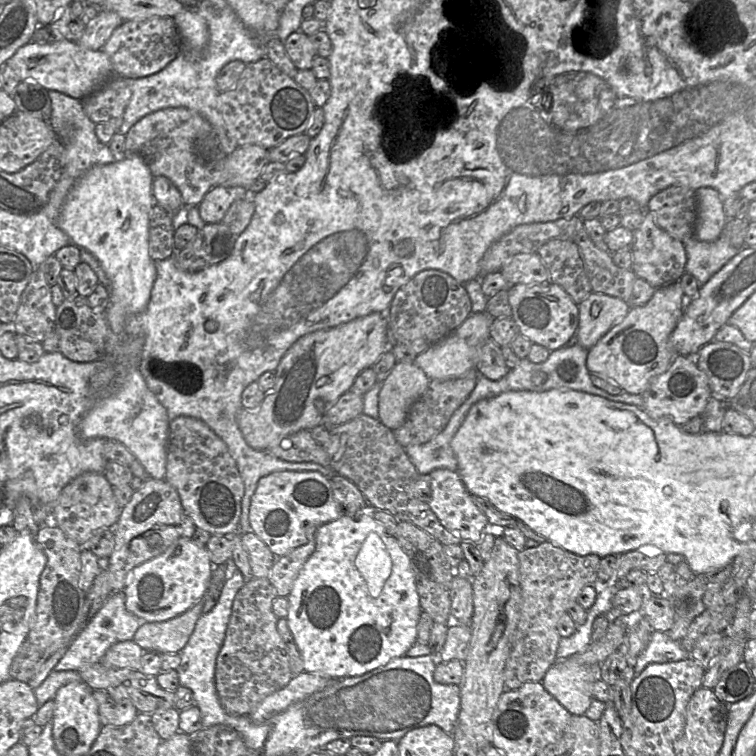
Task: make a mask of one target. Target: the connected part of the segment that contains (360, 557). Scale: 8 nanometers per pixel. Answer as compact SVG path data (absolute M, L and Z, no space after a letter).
M362 512L357 516L344 515L339 519L321 525L316 531L316 549L309 557L297 576L290 594L287 621L301 657L304 671L322 677L339 679L361 676L378 667L386 665L392 659L406 655L418 639L418 622L422 609L417 593L414 574L409 557L398 540L387 534L382 524L377 522L370 512Z

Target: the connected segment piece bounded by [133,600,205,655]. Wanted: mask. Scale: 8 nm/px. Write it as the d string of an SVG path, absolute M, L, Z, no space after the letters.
M205 600L199 601L185 613L162 622L144 623L133 641L144 651L162 654L180 654L189 641L196 623L203 614Z

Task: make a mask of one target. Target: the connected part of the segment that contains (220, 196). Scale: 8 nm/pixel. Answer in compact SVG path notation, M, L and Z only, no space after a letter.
M216 185L206 193L198 205L200 217L206 223L220 223L233 202L248 195L251 194L244 187Z

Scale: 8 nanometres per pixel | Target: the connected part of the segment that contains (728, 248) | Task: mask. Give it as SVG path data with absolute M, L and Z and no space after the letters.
M695 237L683 241L686 252L685 272L691 274L700 286L718 272L740 249L730 245L724 238L713 242L701 242Z

